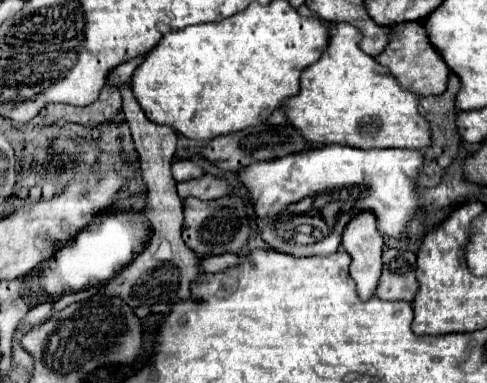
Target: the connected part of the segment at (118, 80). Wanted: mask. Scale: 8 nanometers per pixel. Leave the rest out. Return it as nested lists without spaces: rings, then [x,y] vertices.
[[[142,54],[142,56],[138,56],[138,58],[132,58],[132,60],[120,64],[118,68],[114,68],[112,74],[110,74],[110,82],[112,82],[114,86],[118,86],[118,84],[122,84],[122,82],[128,82],[130,76],[132,76],[132,72],[142,64],[144,58],[146,58],[146,56]]]

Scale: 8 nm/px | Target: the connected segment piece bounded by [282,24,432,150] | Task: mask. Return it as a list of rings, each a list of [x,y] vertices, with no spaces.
[[[328,24],[330,26],[330,44],[322,58],[312,64],[300,76],[300,92],[284,102],[284,110],[288,122],[306,136],[308,142],[324,146],[324,144],[342,144],[342,146],[356,146],[362,150],[368,148],[412,148],[412,150],[426,150],[432,142],[430,124],[418,112],[420,98],[406,88],[400,88],[400,82],[376,62],[372,56],[360,50],[362,32],[352,28],[352,24]]]

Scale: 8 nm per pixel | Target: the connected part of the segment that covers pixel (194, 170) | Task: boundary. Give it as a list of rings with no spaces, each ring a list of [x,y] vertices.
[[[180,160],[180,162],[174,162],[172,174],[174,174],[174,180],[192,180],[192,178],[204,176],[206,170],[194,160]]]

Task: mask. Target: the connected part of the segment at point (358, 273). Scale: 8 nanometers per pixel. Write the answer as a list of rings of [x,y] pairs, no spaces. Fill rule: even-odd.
[[[360,212],[350,220],[344,228],[342,246],[352,256],[350,276],[358,286],[360,300],[370,300],[380,282],[382,252],[386,248],[374,212]]]

